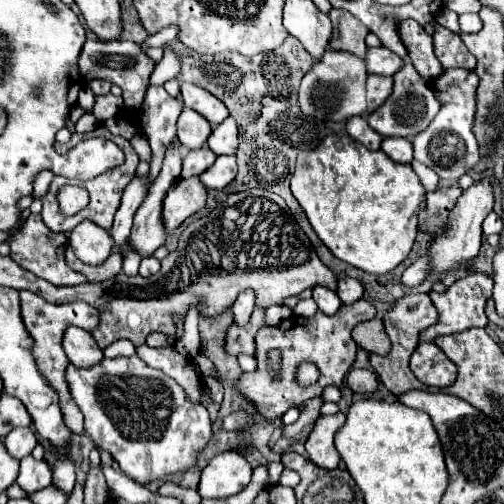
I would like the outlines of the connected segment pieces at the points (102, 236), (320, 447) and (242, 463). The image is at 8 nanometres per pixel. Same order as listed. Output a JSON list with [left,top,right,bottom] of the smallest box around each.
[[70,220,114,266],[306,412,346,470],[198,450,252,500]]

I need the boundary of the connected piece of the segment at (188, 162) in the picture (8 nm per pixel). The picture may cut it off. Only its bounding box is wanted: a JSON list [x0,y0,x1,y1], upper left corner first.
[182,146,216,178]

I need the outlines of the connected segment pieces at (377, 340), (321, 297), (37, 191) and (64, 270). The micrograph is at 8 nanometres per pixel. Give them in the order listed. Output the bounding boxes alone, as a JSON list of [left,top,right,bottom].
[[352,318,390,354],[312,286,340,316],[34,170,54,198],[8,214,84,286]]

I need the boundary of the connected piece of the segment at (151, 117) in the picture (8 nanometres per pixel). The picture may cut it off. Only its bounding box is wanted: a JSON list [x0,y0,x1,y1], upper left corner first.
[140,86,182,188]

